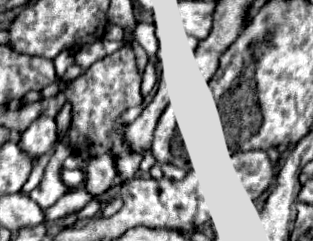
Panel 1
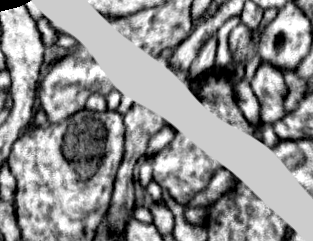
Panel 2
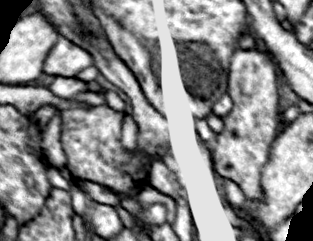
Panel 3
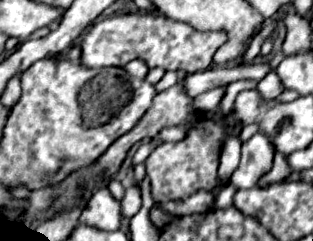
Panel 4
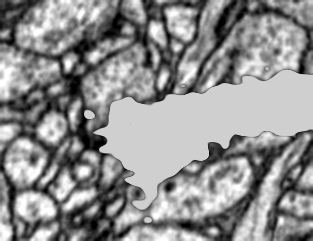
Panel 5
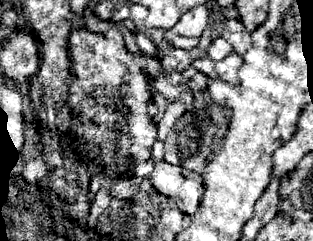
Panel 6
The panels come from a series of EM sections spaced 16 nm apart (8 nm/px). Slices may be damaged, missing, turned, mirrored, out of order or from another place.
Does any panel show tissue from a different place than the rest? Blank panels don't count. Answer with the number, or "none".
6

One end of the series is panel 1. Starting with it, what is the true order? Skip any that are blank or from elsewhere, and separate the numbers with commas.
1, 5, 3, 2, 4

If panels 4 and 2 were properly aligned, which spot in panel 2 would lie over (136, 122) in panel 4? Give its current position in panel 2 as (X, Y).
(122, 150)

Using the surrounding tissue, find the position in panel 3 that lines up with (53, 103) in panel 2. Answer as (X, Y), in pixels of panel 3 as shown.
(249, 63)

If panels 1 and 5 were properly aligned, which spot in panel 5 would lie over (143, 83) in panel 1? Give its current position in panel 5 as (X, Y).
(158, 77)

